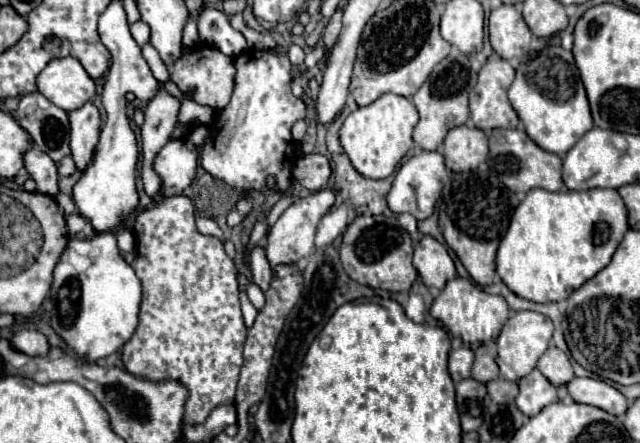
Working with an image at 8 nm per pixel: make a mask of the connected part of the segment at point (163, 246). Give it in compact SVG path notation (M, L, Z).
M158 92L148 106L144 108L142 132L142 180L144 190L150 198L156 200L156 208L148 210L146 216L136 218L134 238L136 238L136 262L132 264L136 276L142 282L142 306L140 322L122 350L122 362L126 370L134 376L162 382L162 380L180 380L190 390L190 400L186 402L186 420L184 424L202 422L212 408L220 404L234 402L238 372L242 366L242 346L246 340L246 326L240 310L240 290L238 290L238 268L232 258L226 254L224 244L214 236L202 236L194 226L194 204L186 196L160 196L160 178L152 170L152 160L158 150L170 140L174 126L178 124L180 102L166 92Z

